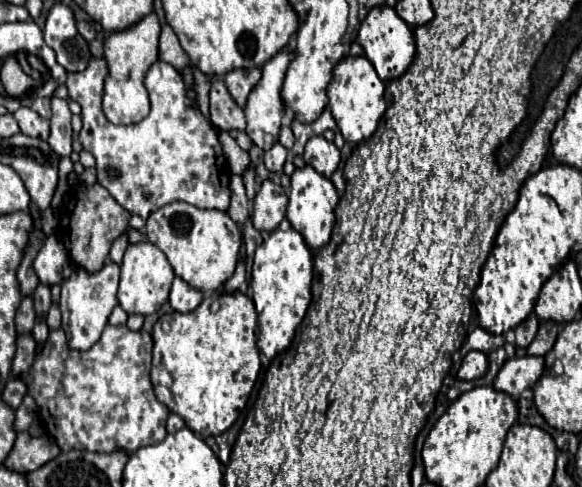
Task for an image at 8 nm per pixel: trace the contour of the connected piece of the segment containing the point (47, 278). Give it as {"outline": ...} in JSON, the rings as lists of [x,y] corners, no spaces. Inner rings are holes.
{"outline":[[[48,236],[34,260],[34,270],[40,282],[46,282],[48,286],[62,282],[62,264],[66,262],[66,258],[68,254],[64,246],[58,242],[58,238]]]}

